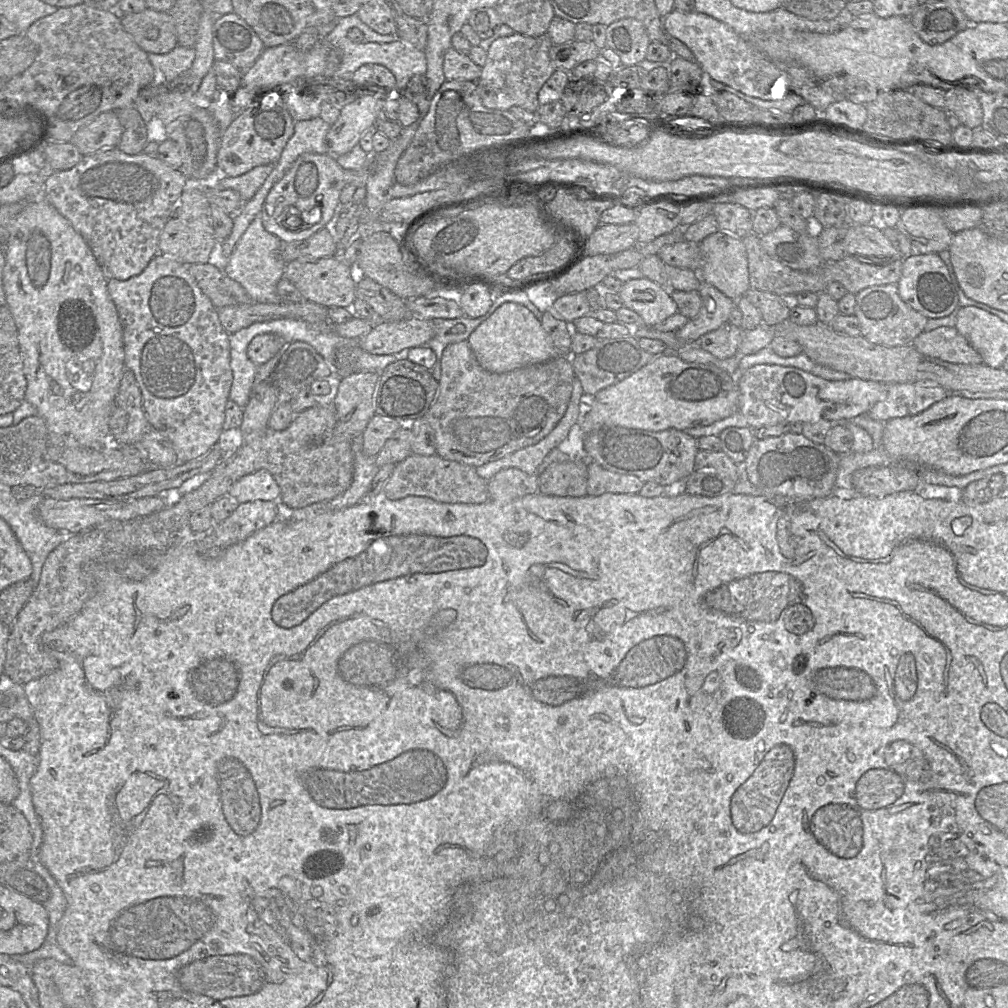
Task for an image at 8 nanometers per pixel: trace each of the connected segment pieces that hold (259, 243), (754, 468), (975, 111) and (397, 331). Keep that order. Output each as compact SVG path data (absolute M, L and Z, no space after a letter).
M256 217L242 235L228 264L225 275L238 282L248 293L253 303L281 303L277 293L277 284L284 278L287 263L281 257L282 242L266 231L260 217Z
M789 432L781 436L761 440L755 439L744 460L744 464L747 479L761 491L761 495L783 495L794 500L813 500L832 494L836 487L839 457L840 455L827 448L824 444L816 444L802 433L794 434Z
M954 87L945 92L945 110L955 113L960 122L971 128L978 129L983 121L983 109L972 89Z
M411 315L410 318L383 321L359 338L360 347L377 355L396 354L403 349L426 345L434 336L434 323Z

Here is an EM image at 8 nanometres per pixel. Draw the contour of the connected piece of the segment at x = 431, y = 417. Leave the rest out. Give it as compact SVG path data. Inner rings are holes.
M467 340L448 344L441 357L441 377L436 399L422 417L434 432L436 454L446 460L478 467L538 443L556 427L565 414L574 378L570 356L556 356L540 364L506 373L493 373L479 364Z

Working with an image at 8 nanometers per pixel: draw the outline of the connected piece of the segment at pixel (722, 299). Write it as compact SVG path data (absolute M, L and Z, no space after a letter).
M702 280L698 292L701 297L699 313L675 331L677 339L683 344L692 344L702 335L727 323L736 303L713 285Z

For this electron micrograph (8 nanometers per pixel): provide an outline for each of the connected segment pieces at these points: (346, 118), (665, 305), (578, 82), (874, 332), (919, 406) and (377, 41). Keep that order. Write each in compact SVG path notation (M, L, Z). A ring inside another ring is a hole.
M363 95L342 107L338 119L330 126L327 133L327 142L329 145L329 153L327 154L341 156L350 152L359 143L366 131L374 129L377 116L382 110L383 101L381 96Z
M642 277L624 282L620 292L623 306L640 316L640 324L653 327L677 313L669 288Z
M594 78L570 79L560 102L567 116L586 118L611 95L613 86Z
M896 284L867 287L858 292L855 298L854 315L859 320L861 335L871 343L887 347L910 345L924 331L928 318L902 301Z
M893 383L887 385L886 395L867 412L867 415L883 422L912 416L949 395L947 390L931 383Z
M358 14L339 18L338 23L325 39L342 51L340 65L332 77L351 79L352 74L362 65L380 64L394 74L397 91L401 91L414 75L425 75L427 71L425 51L418 50L411 44L400 40L398 33L387 35L377 33L361 21ZM353 27L359 28L364 34L365 41L363 43L355 43L347 37L348 31Z

